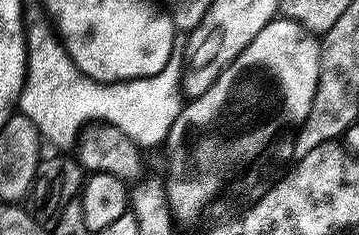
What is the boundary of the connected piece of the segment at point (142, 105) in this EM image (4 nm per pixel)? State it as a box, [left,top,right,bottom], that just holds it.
[16,22,184,152]

